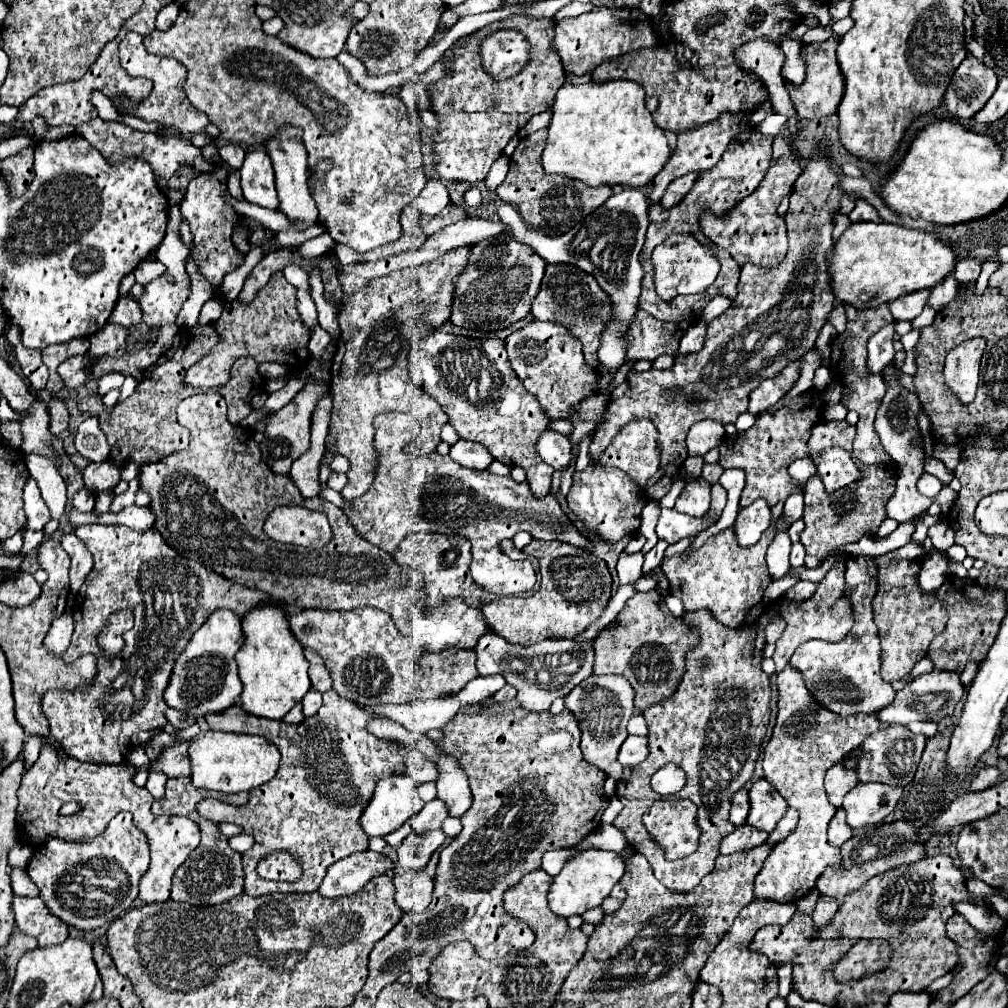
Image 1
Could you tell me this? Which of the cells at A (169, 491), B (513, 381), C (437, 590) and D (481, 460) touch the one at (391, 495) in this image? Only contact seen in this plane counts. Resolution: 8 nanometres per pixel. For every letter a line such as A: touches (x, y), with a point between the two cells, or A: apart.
A: touches (364, 537)
B: touches (532, 493)
C: touches (448, 533)
D: touches (464, 466)

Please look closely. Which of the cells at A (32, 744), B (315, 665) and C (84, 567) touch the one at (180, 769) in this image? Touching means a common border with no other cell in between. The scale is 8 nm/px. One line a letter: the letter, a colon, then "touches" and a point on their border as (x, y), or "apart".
A: apart
B: apart
C: apart

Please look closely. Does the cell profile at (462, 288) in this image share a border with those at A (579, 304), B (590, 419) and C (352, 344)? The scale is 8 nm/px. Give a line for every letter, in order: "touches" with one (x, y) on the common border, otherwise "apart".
A: touches (539, 288)
B: touches (528, 246)
C: touches (457, 279)

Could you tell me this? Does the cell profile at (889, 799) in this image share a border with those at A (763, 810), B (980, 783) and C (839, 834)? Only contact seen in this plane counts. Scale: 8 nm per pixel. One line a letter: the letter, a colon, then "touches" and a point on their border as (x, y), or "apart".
A: apart
B: apart
C: touches (846, 819)

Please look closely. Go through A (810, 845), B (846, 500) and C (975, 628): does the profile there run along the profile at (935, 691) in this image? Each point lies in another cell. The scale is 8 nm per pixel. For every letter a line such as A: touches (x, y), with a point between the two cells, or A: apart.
A: touches (878, 719)
B: apart
C: touches (947, 670)

